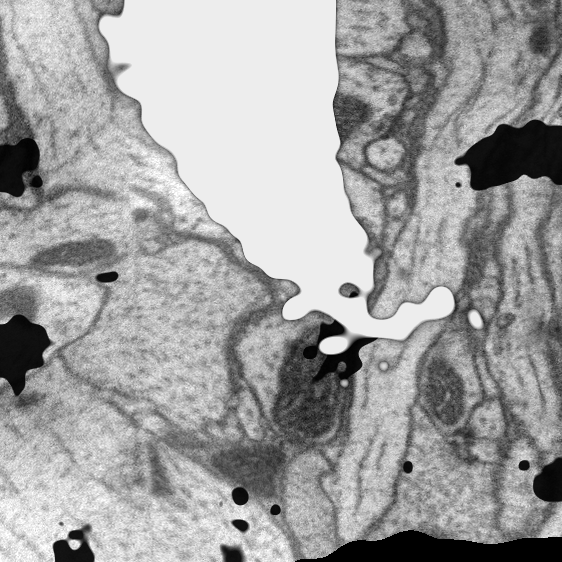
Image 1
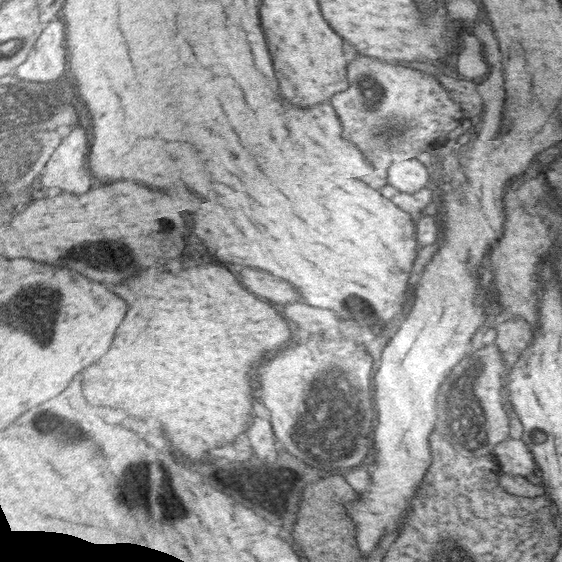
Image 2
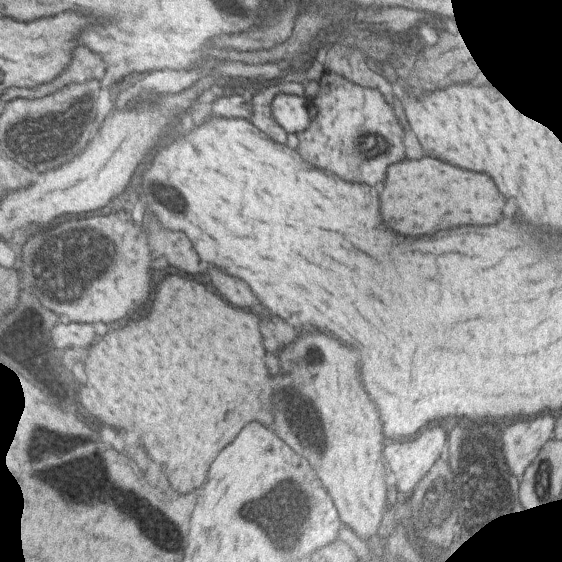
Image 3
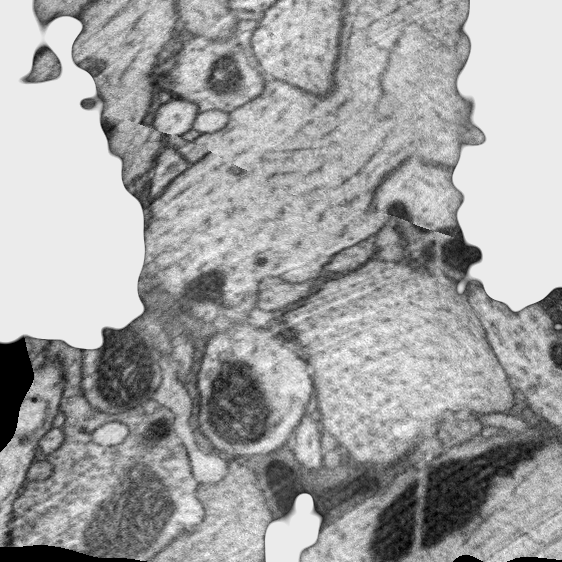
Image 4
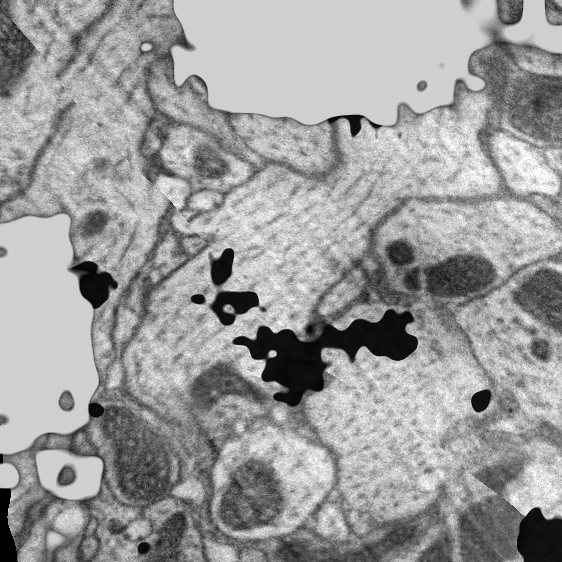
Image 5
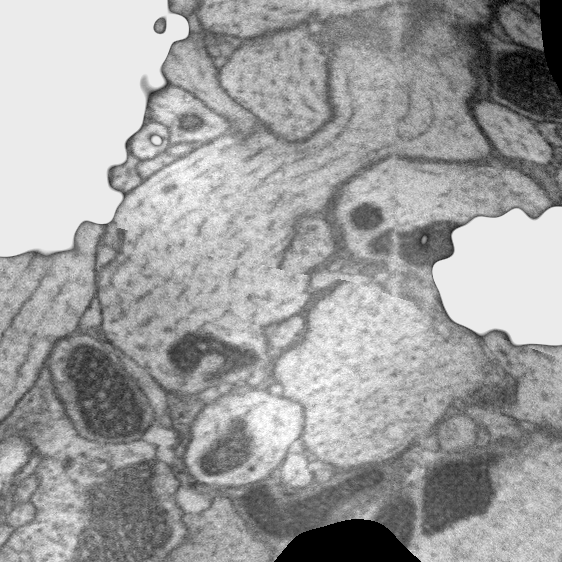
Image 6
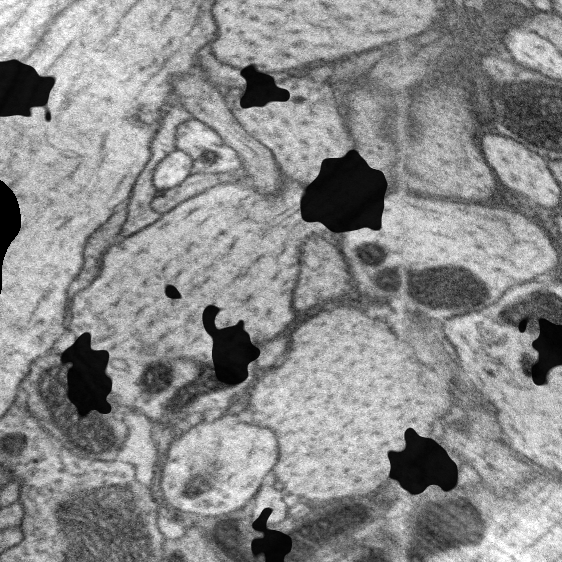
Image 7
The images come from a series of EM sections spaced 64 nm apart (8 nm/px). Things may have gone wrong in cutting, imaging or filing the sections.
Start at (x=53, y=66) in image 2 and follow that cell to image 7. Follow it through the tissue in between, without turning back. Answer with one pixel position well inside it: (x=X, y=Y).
(x=529, y=49)

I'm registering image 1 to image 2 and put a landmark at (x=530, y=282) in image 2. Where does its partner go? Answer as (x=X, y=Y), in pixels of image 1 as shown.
(x=501, y=252)

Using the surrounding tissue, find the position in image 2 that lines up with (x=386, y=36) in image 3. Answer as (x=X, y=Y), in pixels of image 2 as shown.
(x=473, y=49)

